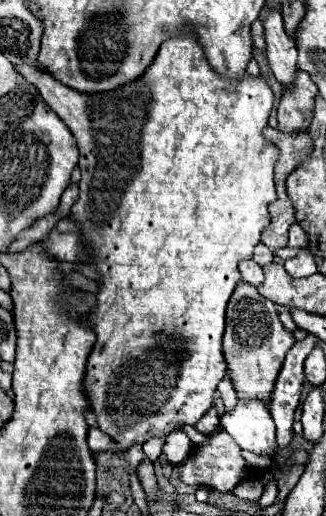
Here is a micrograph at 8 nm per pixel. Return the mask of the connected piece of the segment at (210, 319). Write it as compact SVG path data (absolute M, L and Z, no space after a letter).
M184 25L184 29L178 31L172 39L164 41L146 69L146 73L118 89L104 91L104 93L80 93L72 87L66 87L58 79L54 79L50 73L40 71L32 65L18 63L16 69L22 73L26 81L30 81L44 101L50 105L50 109L68 125L72 135L76 137L78 149L80 149L80 169L82 169L82 179L80 179L80 197L72 205L72 219L80 223L84 229L86 243L90 247L92 259L102 273L100 279L100 293L98 293L98 307L88 315L92 329L96 331L96 345L88 357L88 367L86 367L86 377L84 377L84 387L86 395L90 399L90 407L98 415L100 429L110 435L120 449L130 449L134 443L144 443L150 437L160 437L168 435L176 429L176 425L196 425L196 421L212 407L214 403L214 393L216 385L222 381L226 373L226 363L222 355L222 335L224 335L224 313L228 299L234 291L234 287L240 283L240 271L238 271L238 261L250 259L254 247L260 243L260 233L262 229L270 223L268 217L268 205L276 201L276 189L272 181L274 165L280 159L276 143L268 141L262 133L268 127L268 117L274 105L274 93L266 79L262 75L250 77L244 73L240 79L228 79L224 75L218 75L204 51L202 45L190 25Z

